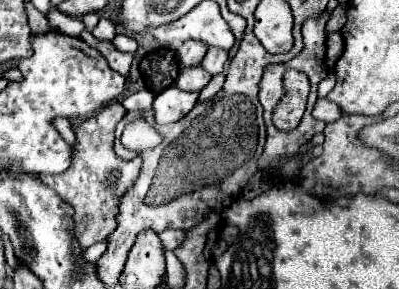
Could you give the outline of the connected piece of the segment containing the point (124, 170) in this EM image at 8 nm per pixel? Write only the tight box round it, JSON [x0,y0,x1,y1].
[37,103,141,249]

